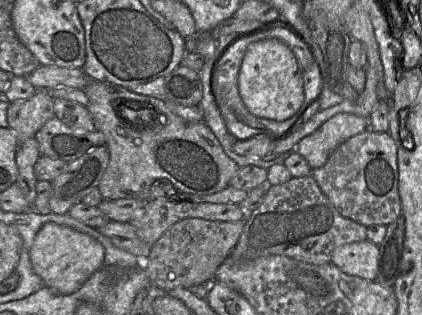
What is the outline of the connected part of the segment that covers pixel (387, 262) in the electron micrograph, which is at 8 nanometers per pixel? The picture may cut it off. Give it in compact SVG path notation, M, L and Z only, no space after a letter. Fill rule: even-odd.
M402 214L386 226L386 234L378 245L378 271L376 281L384 287L392 287L400 272L404 247L405 219Z

